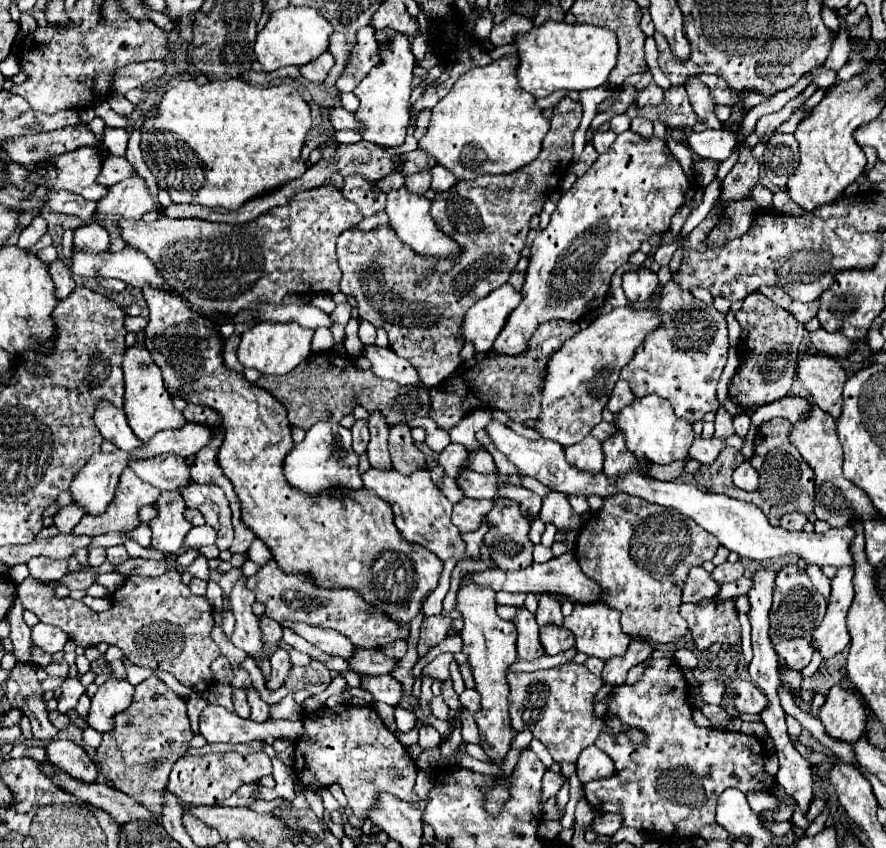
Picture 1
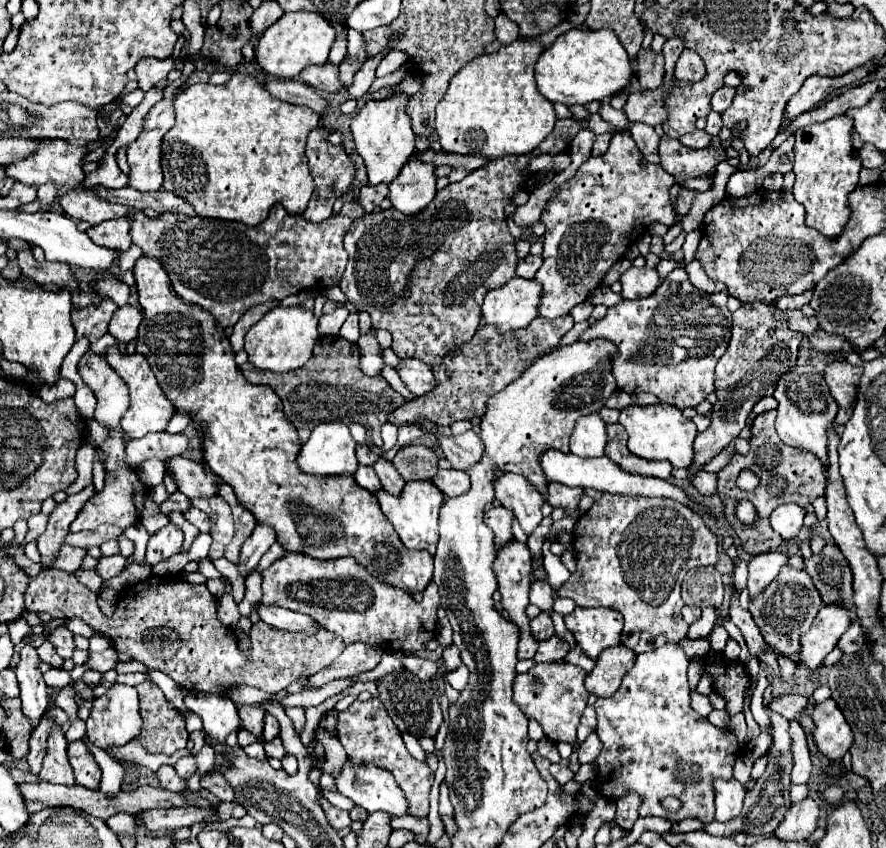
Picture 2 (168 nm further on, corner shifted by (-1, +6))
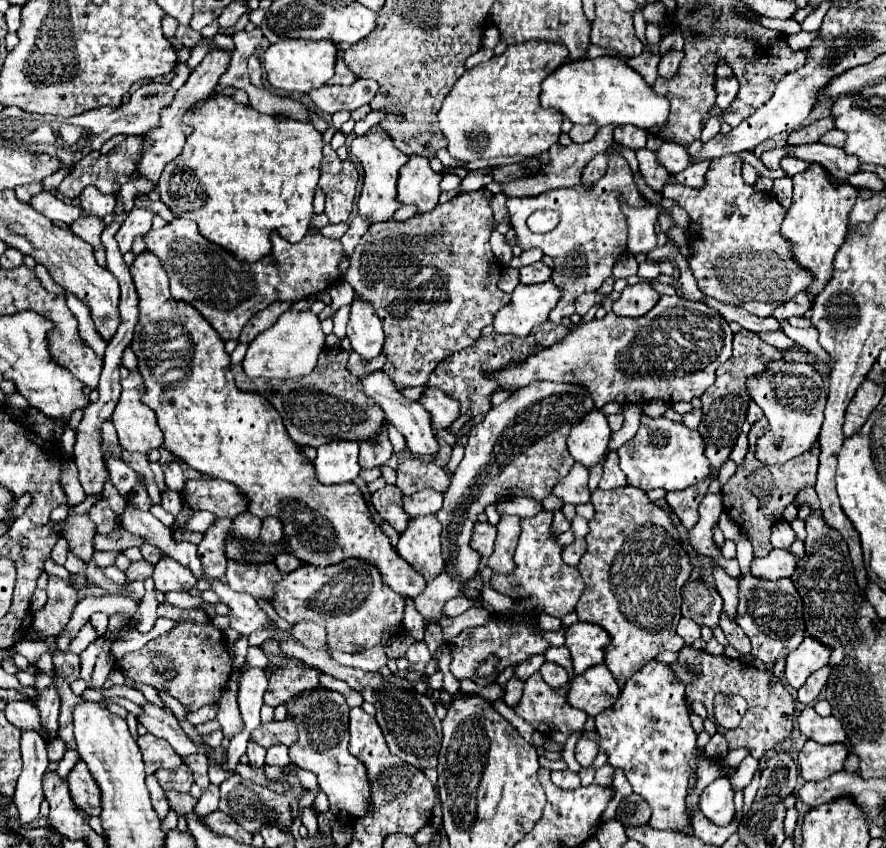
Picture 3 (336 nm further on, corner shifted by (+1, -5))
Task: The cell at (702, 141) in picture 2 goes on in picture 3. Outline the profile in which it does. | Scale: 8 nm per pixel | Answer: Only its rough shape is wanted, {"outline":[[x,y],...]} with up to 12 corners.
{"outline":[[663,141],[655,151],[657,163],[671,175],[689,165],[683,145]]}

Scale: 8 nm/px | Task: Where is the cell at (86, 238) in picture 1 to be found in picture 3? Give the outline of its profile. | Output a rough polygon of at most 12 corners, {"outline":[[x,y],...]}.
{"outline":[[133,209],[115,235],[121,253],[137,235],[149,233],[155,213]]}

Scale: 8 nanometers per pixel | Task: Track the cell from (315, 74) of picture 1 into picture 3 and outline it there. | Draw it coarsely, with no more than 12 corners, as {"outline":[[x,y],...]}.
{"outline":[[377,83],[323,85],[309,93],[323,113],[355,111],[377,93]]}

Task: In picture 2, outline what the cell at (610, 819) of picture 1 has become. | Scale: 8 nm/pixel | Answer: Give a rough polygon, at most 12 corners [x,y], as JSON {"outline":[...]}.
{"outline":[[627,794],[617,802],[615,824],[631,830],[641,798]]}

